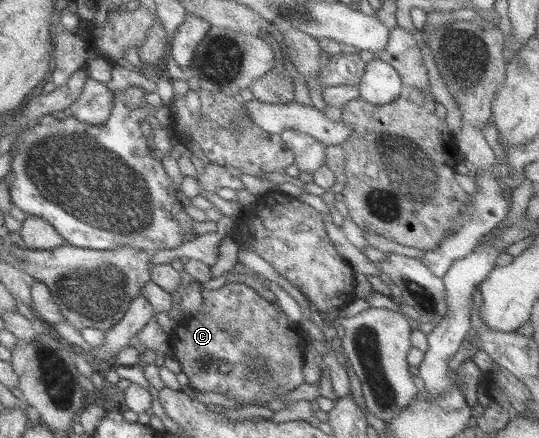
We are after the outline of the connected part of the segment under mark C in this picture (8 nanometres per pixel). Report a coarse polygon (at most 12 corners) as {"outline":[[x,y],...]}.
{"outline":[[244,284],[167,333],[189,387],[260,406],[304,382],[305,340]]}

